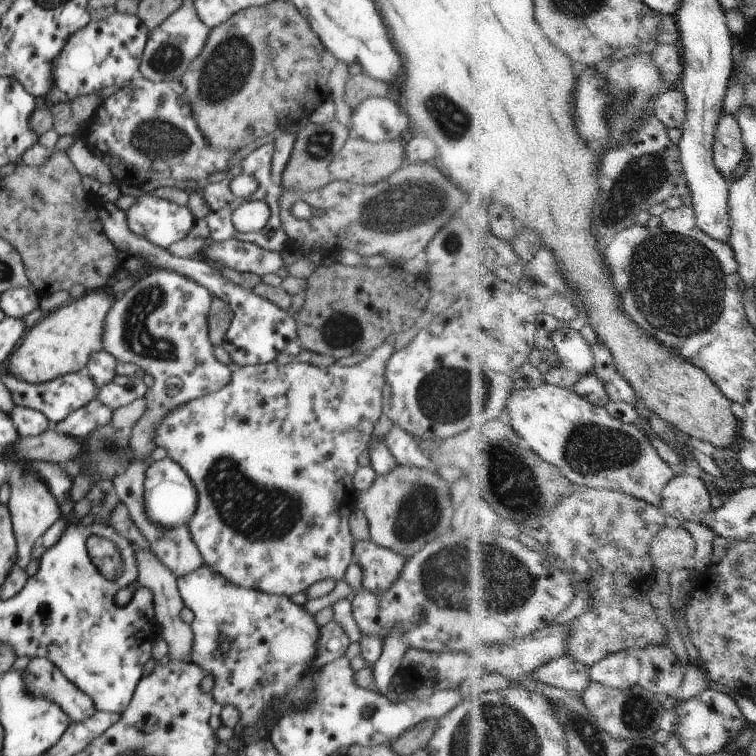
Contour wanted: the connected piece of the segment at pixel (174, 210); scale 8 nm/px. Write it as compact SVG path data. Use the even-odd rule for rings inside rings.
M148 195L137 198L125 214L134 234L163 249L186 238L196 221L187 206Z

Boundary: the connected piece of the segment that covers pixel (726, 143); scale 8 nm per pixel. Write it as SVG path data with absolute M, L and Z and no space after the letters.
M723 113L715 142L715 162L718 170L722 171L732 184L735 182L736 170L746 155L743 128L738 117Z

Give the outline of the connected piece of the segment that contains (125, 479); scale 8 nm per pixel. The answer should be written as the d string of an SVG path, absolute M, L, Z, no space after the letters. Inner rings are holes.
M149 270L147 276L141 278L128 291L115 297L110 312L106 314L106 322L104 322L104 334L102 334L102 346L104 351L110 353L117 362L132 363L140 366L143 374L152 374L154 384L150 386L145 394L146 412L142 418L131 428L128 440L130 440L130 448L134 450L134 460L130 462L130 466L126 466L126 472L118 474L111 479L114 483L115 493L118 494L121 502L125 504L130 518L135 521L138 530L142 536L146 536L146 540L150 542L152 552L158 557L158 560L171 570L177 577L186 576L194 570L198 570L203 564L203 556L200 554L198 547L192 540L189 528L182 524L178 528L170 528L170 530L162 530L158 528L154 522L146 516L146 502L144 502L143 484L145 472L148 468L146 464L146 456L152 454L156 450L154 444L154 432L160 426L160 422L178 406L186 404L197 398L202 398L207 394L216 392L224 388L230 382L230 368L216 359L212 350L213 344L209 337L208 315L212 306L212 293L206 290L204 285L200 286L194 280L176 274L171 270Z

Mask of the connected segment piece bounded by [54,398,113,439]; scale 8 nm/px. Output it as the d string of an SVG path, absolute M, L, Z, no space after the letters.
M94 398L86 406L82 406L82 408L69 414L54 428L59 435L85 439L99 426L110 424L112 417L112 408L104 406L102 402L98 402L98 398Z

